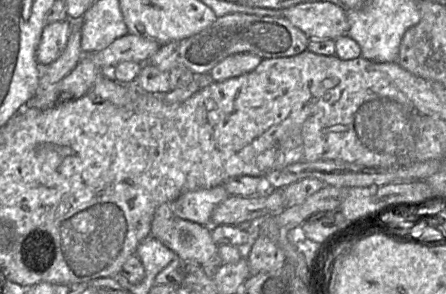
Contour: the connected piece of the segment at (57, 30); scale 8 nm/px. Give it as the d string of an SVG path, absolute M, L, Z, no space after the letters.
M68 20L45 24L36 51L36 59L40 67L54 62L63 53L69 34Z

